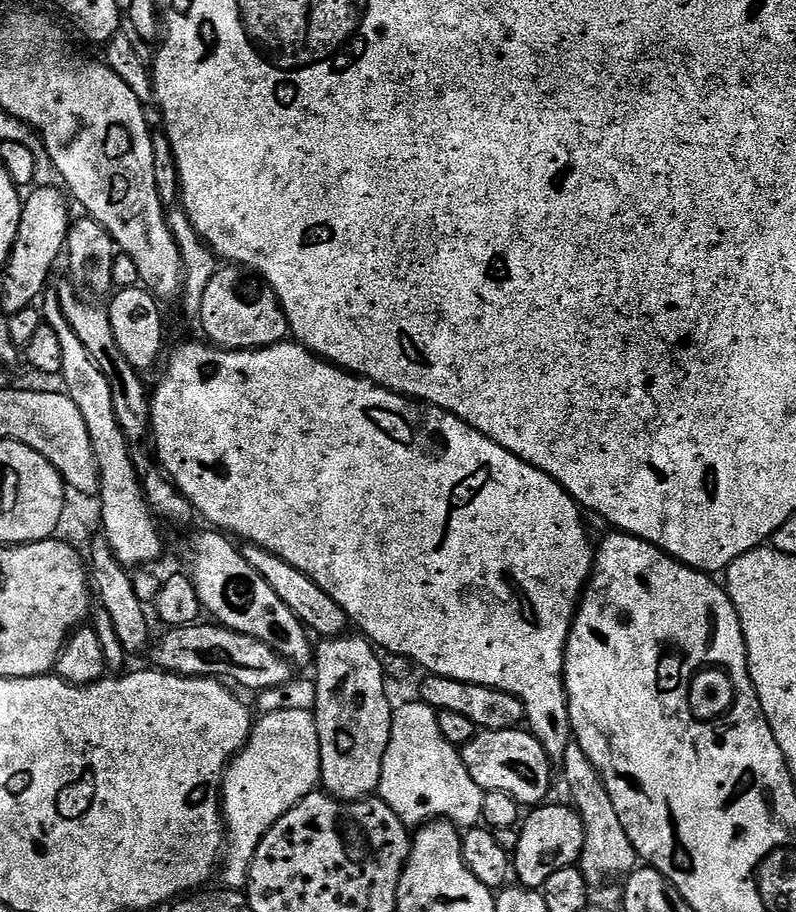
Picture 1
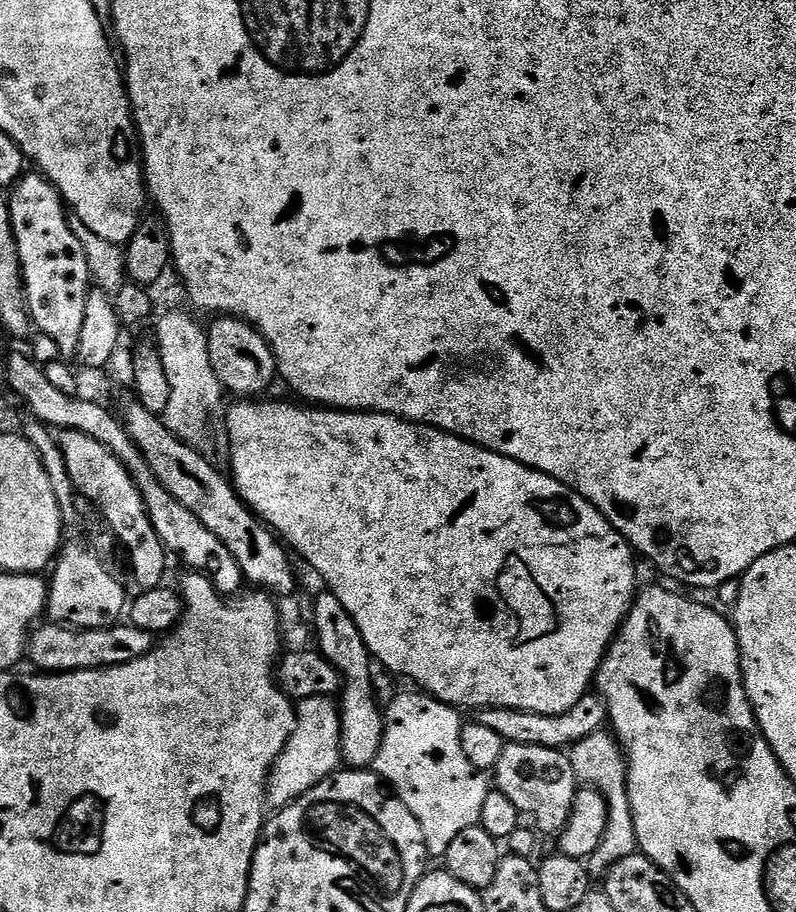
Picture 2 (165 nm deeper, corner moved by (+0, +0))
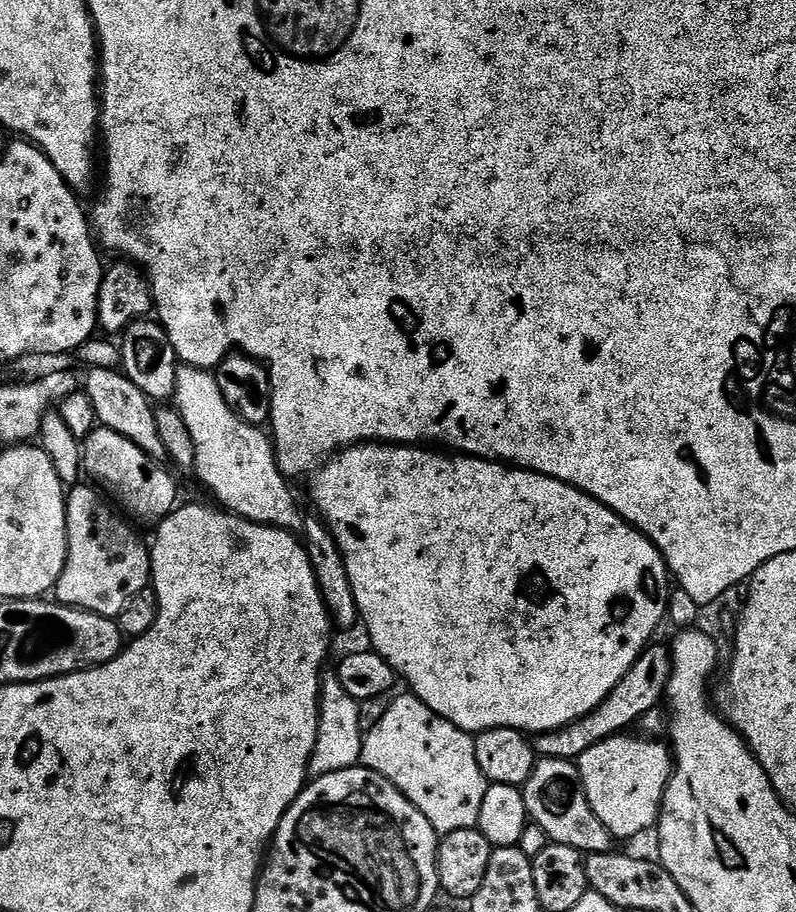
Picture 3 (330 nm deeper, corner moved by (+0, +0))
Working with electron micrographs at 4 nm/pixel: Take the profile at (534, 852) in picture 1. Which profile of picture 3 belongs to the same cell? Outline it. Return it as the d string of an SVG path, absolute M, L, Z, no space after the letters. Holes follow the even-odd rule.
M619 734L590 746L578 759L580 777L584 783L584 793L602 826L617 841L640 836L657 827L660 808L664 804L664 792L668 789L668 779L672 777L674 757L667 743L659 739L641 738L639 735Z

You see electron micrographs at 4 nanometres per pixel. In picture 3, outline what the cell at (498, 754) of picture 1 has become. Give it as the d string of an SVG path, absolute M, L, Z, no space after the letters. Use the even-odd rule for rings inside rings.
M537 759L528 781L522 785L531 823L540 827L553 844L565 844L581 854L611 852L614 837L602 826L584 793L579 767L571 760Z

